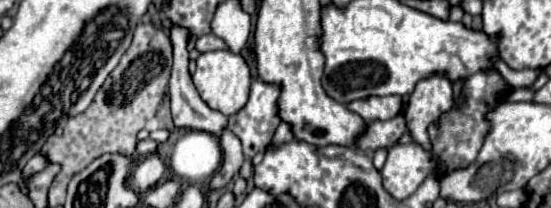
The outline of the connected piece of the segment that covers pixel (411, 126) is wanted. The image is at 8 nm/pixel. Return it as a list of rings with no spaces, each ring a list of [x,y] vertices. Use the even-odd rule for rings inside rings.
[[[435,73],[431,77],[421,79],[411,93],[409,105],[405,109],[407,129],[413,135],[413,141],[423,145],[423,149],[431,149],[427,127],[439,119],[441,113],[453,107],[453,87],[451,81],[443,73]]]

